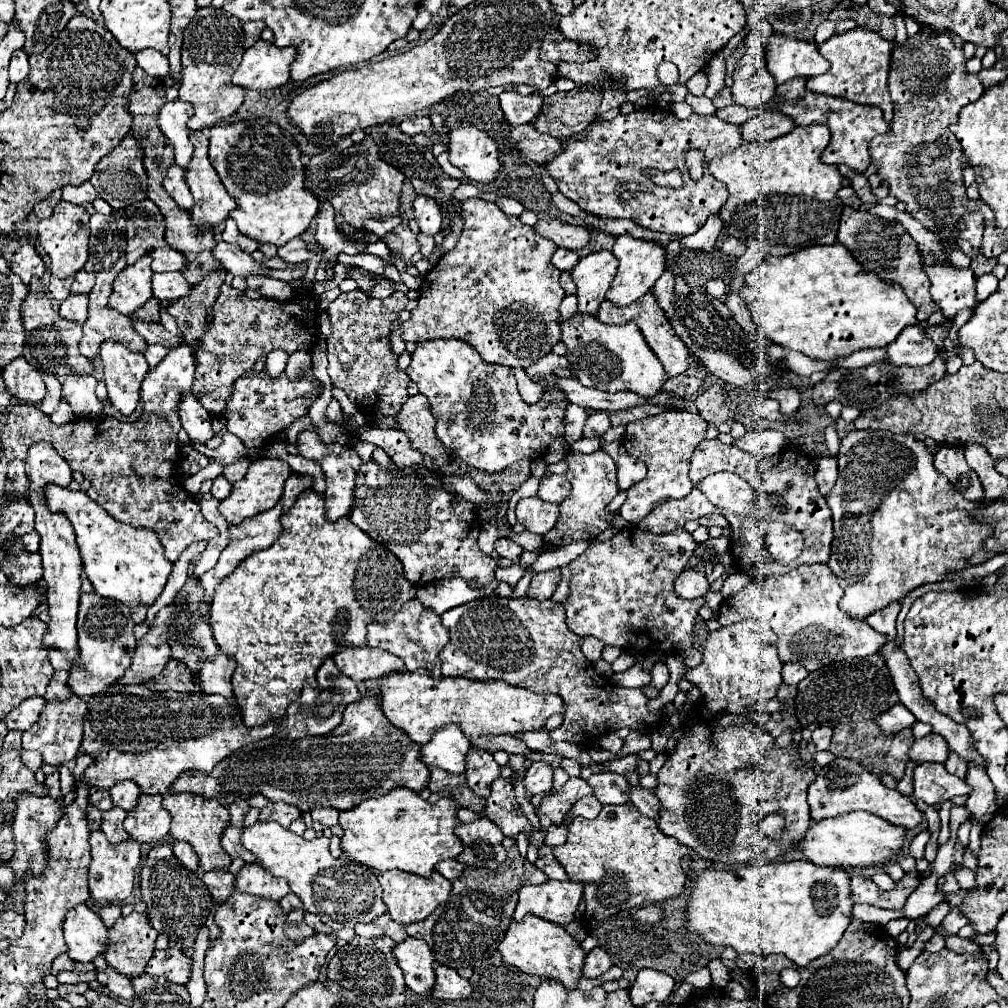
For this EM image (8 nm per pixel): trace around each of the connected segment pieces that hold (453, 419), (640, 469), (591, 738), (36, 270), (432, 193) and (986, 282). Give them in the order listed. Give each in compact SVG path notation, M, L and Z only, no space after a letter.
M431 339L431 341L419 343L415 353L411 355L411 365L407 367L405 373L409 375L411 381L415 381L419 385L419 393L425 395L431 403L431 413L437 421L437 425L435 425L437 439L447 449L451 449L455 455L459 455L465 463L469 463L477 469L497 473L519 459L541 455L551 445L551 441L555 441L559 435L563 435L565 407L567 407L565 397L557 397L559 393L547 391L539 403L535 403L535 405L523 403L511 369L503 367L503 365L485 363L481 359L481 355L465 341Z
M613 441L613 443L607 443L603 445L603 449L613 457L613 461L617 463L617 485L621 491L633 487L635 483L639 483L645 473L647 473L647 467L641 459L637 457L631 457L623 443L621 441Z
M489 595L443 613L441 621L451 635L451 641L443 647L439 655L443 663L443 677L465 677L473 681L501 679L511 687L523 687L535 693L557 693L565 703L565 721L559 729L549 731L549 735L553 741L575 743L581 749L593 749L593 745L605 733L611 731L609 727L613 727L613 731L621 727L629 727L643 733L655 731L665 717L665 709L661 709L659 713L649 713L647 709L649 699L643 695L643 689L625 689L615 683L613 689L605 689L605 679L597 675L593 663L585 659L585 655L581 653L581 637L573 635L573 631L569 631L565 625L565 607L559 603L555 603L553 607L549 605L553 603L551 601L541 603L529 597L507 599Z
M23 243L23 245L15 251L15 255L13 255L13 259L11 259L11 271L17 273L17 275L23 279L23 283L27 285L33 275L41 277L41 275L45 273L45 263L43 263L43 259L39 257L39 253L35 251L33 245Z
M389 123L369 127L367 135L373 137L373 141L377 143L381 159L387 161L391 167L399 169L405 177L409 177L409 181L413 183L413 187L415 187L415 191L419 195L429 195L431 199L437 199L437 203L441 205L441 211L443 211L443 219L453 219L455 217L455 213L461 207L459 201L453 201L453 191L459 187L459 181L455 181L455 179L451 179L451 177L447 177L443 173L443 169L439 167L437 159L433 157L433 153L427 147L417 145L409 135L399 131L399 127L389 125Z
M991 273L977 277L977 283L975 283L975 297L977 297L977 303L981 303L981 301L985 301L989 295L993 295L995 289L997 289L997 283L999 283L999 281L997 281Z

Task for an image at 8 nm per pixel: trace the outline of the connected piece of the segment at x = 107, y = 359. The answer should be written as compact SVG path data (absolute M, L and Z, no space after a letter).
M103 341L101 361L105 371L109 401L123 415L131 415L139 403L141 381L149 369L145 355L133 353L127 347L121 347L121 343Z

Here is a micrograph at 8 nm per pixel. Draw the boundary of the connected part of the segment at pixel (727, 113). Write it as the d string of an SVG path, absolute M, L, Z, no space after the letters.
M729 105L725 109L719 109L715 115L723 121L733 123L733 125L741 125L741 123L745 123L747 119L751 119L759 113L761 113L761 109L747 109L747 107L741 107L741 105Z

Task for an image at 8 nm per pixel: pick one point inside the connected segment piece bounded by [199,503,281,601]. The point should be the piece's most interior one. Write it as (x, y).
(257, 533)

